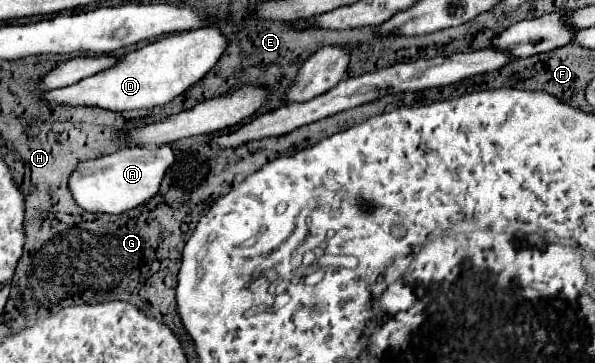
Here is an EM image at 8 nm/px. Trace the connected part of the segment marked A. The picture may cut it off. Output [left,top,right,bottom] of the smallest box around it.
[69,145,175,215]

